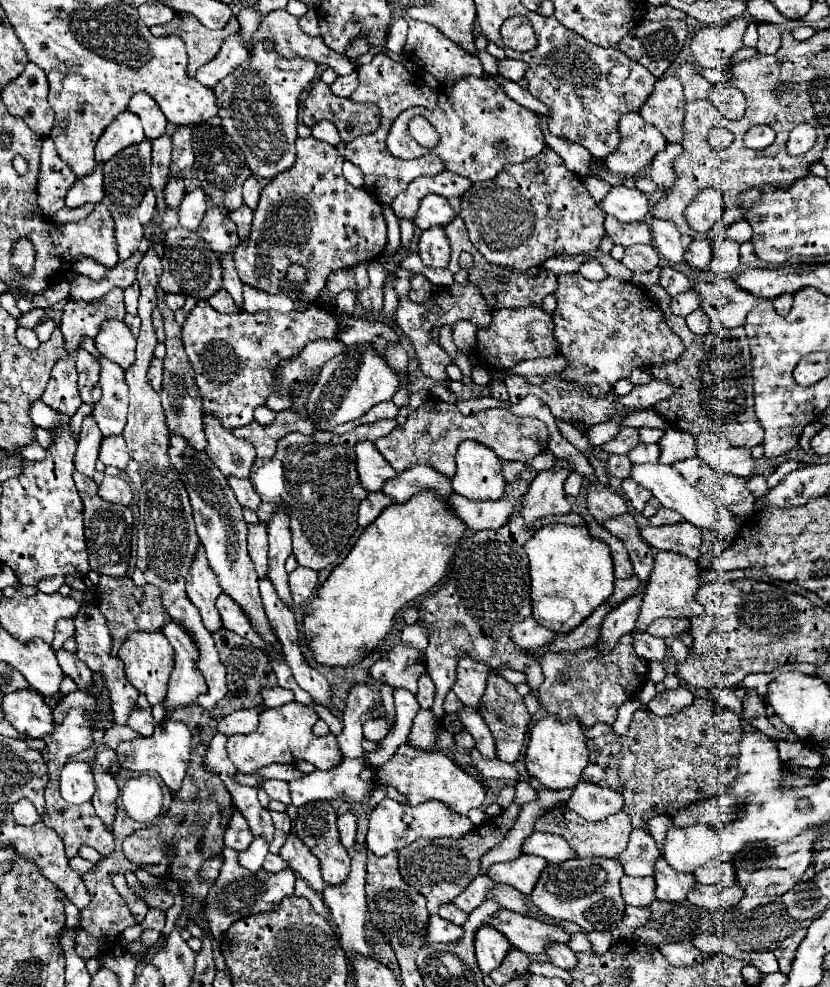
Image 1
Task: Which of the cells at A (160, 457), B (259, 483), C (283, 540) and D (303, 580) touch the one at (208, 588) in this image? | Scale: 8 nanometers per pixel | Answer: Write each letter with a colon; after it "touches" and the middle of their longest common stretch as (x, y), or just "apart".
A: touches (188, 597)
B: apart
C: apart
D: apart

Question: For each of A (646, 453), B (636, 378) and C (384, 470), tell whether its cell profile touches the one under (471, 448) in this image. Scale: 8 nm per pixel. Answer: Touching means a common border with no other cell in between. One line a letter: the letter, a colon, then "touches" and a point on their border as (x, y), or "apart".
A: apart
B: apart
C: apart

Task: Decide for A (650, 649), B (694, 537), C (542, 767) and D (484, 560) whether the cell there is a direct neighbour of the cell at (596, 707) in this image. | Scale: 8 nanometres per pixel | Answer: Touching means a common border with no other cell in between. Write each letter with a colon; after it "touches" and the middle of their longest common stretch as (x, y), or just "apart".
A: touches (635, 652)
B: apart
C: touches (566, 721)
D: touches (542, 674)

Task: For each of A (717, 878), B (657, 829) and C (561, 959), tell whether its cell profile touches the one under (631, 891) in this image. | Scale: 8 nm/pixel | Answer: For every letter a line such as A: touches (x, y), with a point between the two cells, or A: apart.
A: apart
B: apart
C: apart

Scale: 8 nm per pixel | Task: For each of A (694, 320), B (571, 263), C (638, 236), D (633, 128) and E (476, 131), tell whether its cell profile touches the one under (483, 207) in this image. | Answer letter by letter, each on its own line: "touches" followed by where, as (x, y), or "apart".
A: apart
B: touches (564, 254)
C: touches (603, 226)
D: apart
E: touches (510, 164)

